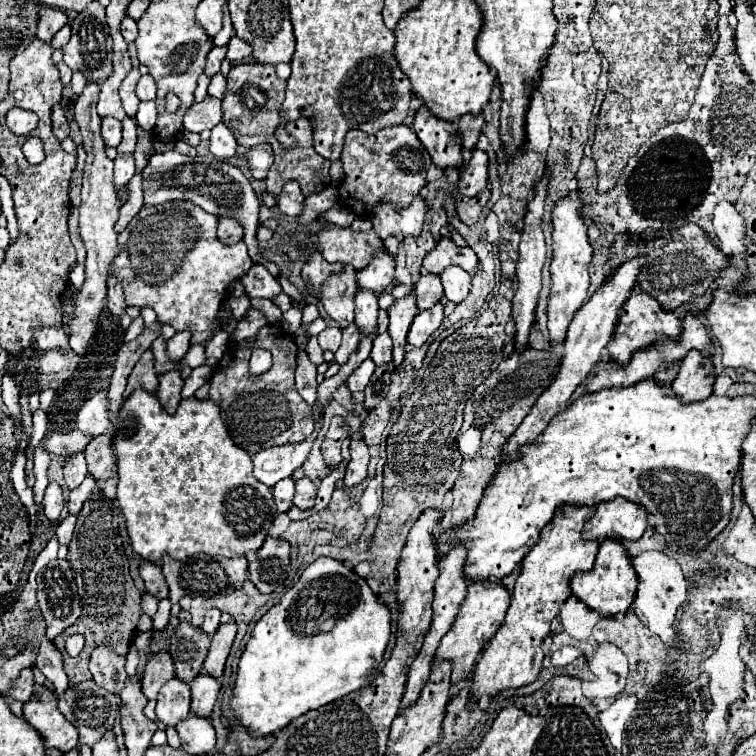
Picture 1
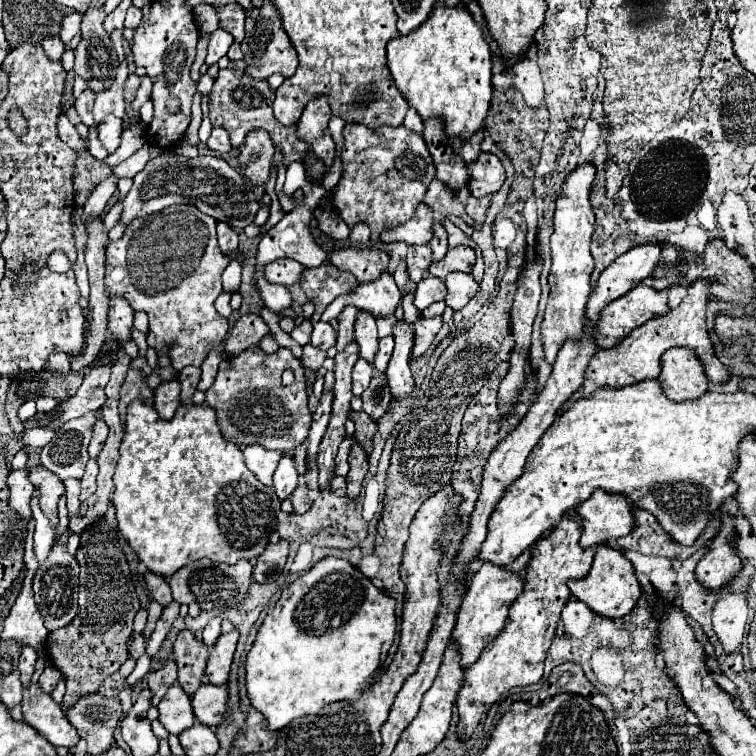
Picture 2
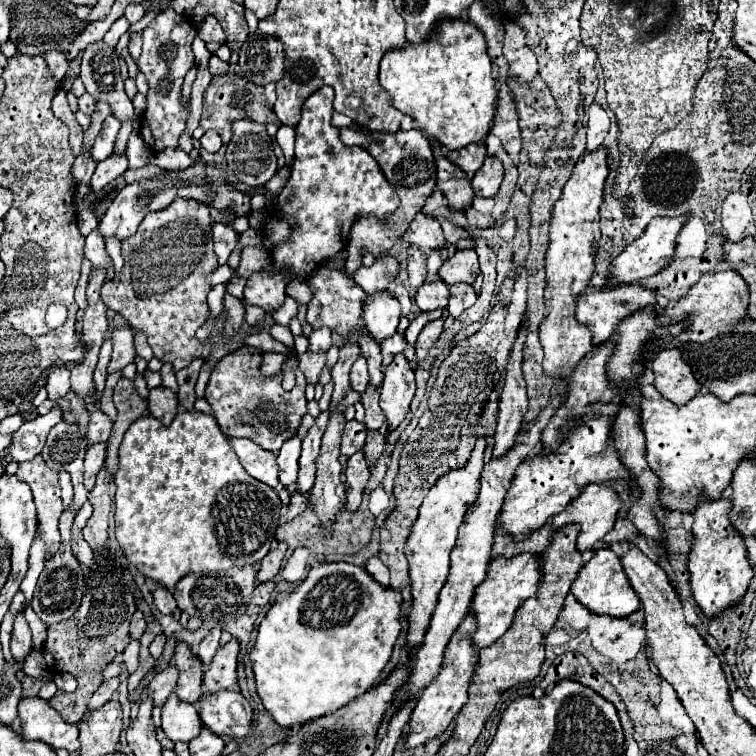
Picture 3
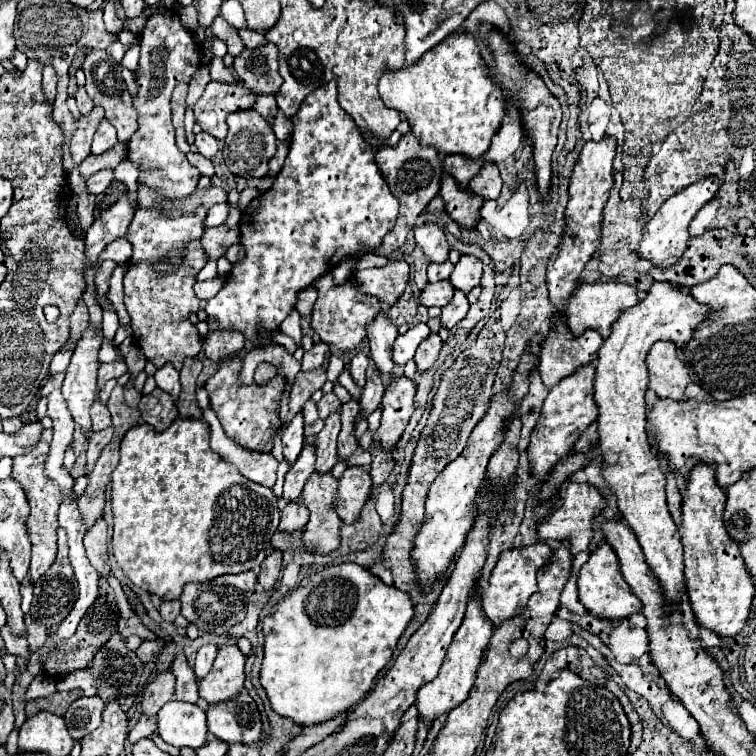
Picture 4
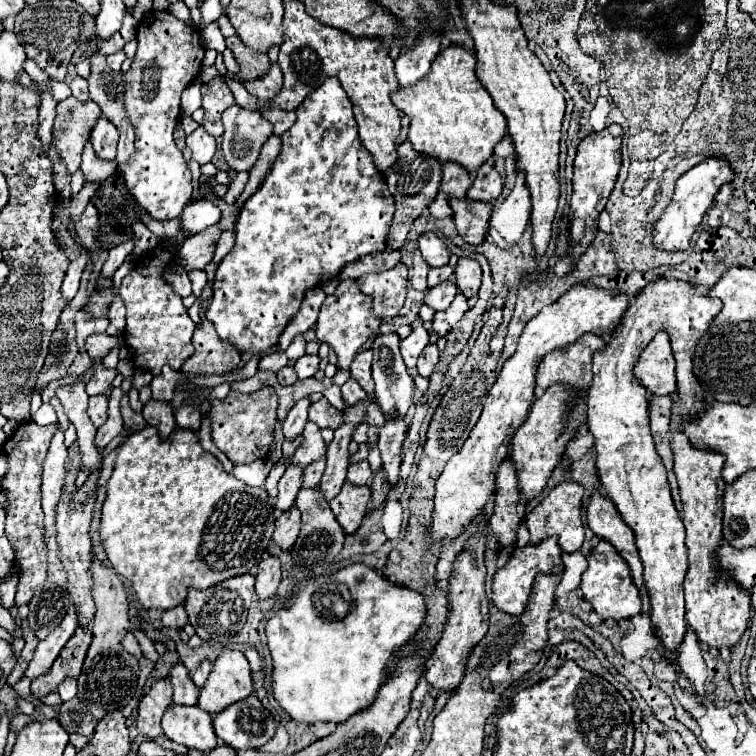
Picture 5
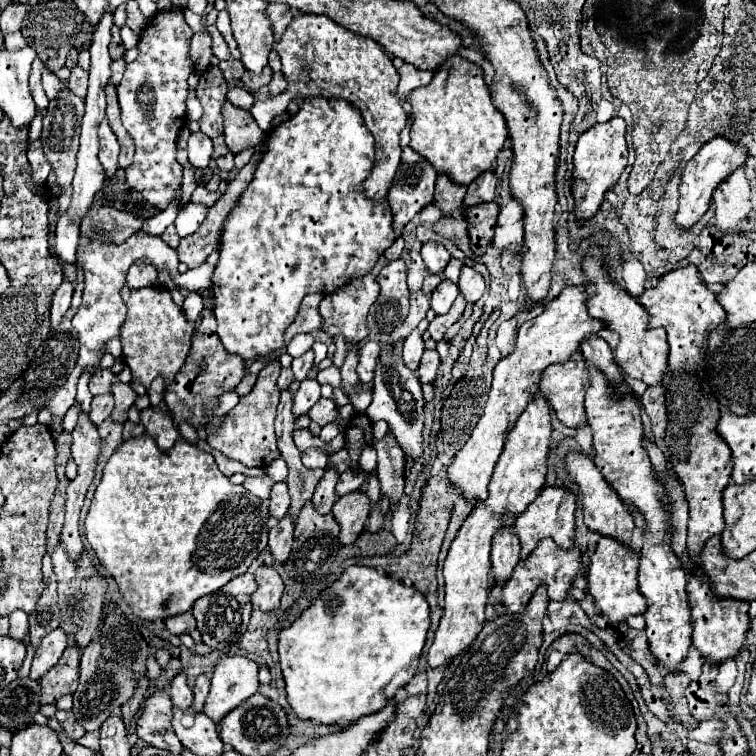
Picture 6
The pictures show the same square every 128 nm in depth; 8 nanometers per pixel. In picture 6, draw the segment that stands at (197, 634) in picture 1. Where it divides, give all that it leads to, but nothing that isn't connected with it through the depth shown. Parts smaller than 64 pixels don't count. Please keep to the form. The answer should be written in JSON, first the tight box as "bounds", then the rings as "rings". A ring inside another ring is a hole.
{"bounds":[170,672,194,708],"rings":[[[184,672],[176,674],[174,680],[170,682],[170,696],[172,696],[174,706],[178,706],[178,708],[190,708],[192,706],[194,694],[192,694],[192,688],[188,686],[188,682],[186,682]]]}

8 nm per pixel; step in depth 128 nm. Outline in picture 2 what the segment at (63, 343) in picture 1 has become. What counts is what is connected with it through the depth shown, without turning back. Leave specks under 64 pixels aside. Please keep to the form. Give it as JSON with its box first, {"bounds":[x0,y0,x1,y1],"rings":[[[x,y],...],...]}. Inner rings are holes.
{"bounds":[48,352,70,374],"rings":[[[52,352],[52,354],[48,356],[48,366],[50,366],[50,370],[54,370],[54,372],[68,374],[68,372],[70,372],[70,358],[68,358],[68,354],[64,354],[64,352]]]}

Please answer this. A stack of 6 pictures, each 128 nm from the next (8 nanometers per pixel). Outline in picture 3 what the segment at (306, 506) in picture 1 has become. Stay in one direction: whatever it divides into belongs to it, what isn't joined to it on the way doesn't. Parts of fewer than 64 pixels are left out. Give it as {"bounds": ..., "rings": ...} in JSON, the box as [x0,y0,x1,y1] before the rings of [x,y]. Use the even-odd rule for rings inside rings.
{"bounds":[288,490,308,520],"rings":[[[300,490],[290,492],[290,506],[288,506],[288,520],[294,520],[298,514],[302,514],[308,506],[308,496]]]}

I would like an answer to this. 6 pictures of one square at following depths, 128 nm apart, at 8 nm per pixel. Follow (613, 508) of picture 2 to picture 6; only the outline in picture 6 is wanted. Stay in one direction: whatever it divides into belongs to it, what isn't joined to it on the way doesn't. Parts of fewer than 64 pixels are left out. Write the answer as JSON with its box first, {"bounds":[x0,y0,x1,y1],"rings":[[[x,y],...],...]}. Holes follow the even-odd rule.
{"bounds":[514,486,576,556],"rings":[[[562,486],[544,488],[538,494],[538,498],[522,512],[522,516],[516,518],[516,524],[514,524],[520,544],[522,544],[522,556],[528,556],[536,548],[536,544],[546,536],[556,540],[556,544],[564,550],[572,548],[574,546],[574,530],[576,530],[574,512],[576,512],[576,496],[572,490],[562,488]]]}

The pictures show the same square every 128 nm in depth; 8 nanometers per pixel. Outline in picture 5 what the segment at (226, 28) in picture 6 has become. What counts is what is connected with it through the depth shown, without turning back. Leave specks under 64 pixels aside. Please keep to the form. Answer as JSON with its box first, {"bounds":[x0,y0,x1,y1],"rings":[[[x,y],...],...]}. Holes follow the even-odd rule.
{"bounds":[226,38,270,80],"rings":[[[226,38],[226,46],[232,50],[234,58],[240,64],[240,74],[238,74],[240,80],[252,80],[268,70],[270,66],[268,56],[264,52],[256,50],[252,52],[252,48],[246,48],[240,38]]]}

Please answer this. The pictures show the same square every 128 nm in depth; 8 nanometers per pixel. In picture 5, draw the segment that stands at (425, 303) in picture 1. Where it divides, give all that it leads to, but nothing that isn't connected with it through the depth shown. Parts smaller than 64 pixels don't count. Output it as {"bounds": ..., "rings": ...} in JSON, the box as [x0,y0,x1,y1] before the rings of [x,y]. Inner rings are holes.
{"bounds":[424,280,458,310],"rings":[[[444,280],[444,282],[440,282],[436,288],[430,288],[430,290],[426,292],[424,302],[426,302],[432,310],[444,310],[444,308],[448,308],[448,304],[452,304],[452,300],[454,300],[456,294],[458,294],[456,284],[454,284],[452,280]]]}

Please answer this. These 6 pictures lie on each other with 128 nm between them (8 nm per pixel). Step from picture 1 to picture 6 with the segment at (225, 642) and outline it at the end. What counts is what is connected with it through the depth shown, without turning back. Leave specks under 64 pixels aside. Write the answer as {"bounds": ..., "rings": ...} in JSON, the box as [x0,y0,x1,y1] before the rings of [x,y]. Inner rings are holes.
{"bounds":[204,656,258,722],"rings":[[[246,656],[222,658],[212,674],[212,686],[204,702],[204,714],[220,722],[230,710],[258,692],[258,666]]]}

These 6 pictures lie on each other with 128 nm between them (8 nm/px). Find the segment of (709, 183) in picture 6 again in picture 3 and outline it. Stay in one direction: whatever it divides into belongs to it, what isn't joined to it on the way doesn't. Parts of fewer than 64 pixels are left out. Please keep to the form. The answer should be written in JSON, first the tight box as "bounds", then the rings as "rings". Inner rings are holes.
{"bounds":[606,216,686,286],"rings":[[[680,216],[680,218],[654,218],[648,224],[646,232],[640,238],[636,238],[620,256],[616,256],[612,260],[612,264],[608,268],[608,284],[606,286],[632,284],[632,282],[638,282],[642,278],[654,276],[660,270],[664,270],[668,266],[668,262],[672,260],[672,256],[674,256],[676,236],[682,230],[684,222],[686,222],[686,216]]]}

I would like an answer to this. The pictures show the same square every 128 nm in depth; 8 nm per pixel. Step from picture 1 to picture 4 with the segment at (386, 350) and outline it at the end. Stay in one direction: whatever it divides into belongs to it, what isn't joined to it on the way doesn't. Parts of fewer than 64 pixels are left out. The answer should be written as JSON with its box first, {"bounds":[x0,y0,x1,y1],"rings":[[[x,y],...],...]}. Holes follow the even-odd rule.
{"bounds":[392,324,430,366],"rings":[[[416,324],[412,326],[406,334],[398,336],[394,346],[392,346],[392,360],[398,366],[404,366],[408,360],[414,358],[414,352],[418,348],[418,344],[430,334],[430,328],[426,324]]]}

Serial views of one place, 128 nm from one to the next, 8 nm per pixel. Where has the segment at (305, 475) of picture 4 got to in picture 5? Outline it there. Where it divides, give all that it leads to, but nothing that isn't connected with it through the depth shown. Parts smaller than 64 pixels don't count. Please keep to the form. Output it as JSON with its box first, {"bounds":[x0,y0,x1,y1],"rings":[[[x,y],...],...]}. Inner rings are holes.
{"bounds":[276,466,304,510],"rings":[[[288,466],[284,476],[280,478],[278,482],[278,504],[276,508],[278,510],[286,510],[286,508],[292,508],[294,506],[294,500],[296,500],[296,494],[302,486],[302,476],[304,476],[304,468],[302,466]]]}

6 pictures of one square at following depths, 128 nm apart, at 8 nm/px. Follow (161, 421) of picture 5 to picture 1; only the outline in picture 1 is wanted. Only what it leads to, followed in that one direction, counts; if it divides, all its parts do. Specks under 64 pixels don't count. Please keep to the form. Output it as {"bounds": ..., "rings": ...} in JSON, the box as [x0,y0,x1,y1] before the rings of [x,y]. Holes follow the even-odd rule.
{"bounds":[158,368,184,414],"rings":[[[174,368],[166,374],[160,376],[160,386],[158,386],[158,398],[162,402],[162,406],[166,408],[168,414],[174,414],[178,404],[180,404],[180,392],[182,392],[182,386],[184,386],[184,380],[180,378],[180,372]]]}

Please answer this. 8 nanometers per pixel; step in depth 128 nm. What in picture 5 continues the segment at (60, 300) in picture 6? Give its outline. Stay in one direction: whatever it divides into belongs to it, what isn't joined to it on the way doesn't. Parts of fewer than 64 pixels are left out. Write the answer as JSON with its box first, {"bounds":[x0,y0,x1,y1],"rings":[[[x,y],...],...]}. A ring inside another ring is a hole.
{"bounds":[62,250,90,300],"rings":[[[82,250],[82,256],[78,256],[76,260],[72,260],[68,272],[66,272],[66,278],[64,278],[64,284],[62,284],[62,296],[66,300],[72,300],[78,292],[78,286],[80,286],[80,276],[86,268],[86,264],[90,262],[90,252],[88,250]]]}

